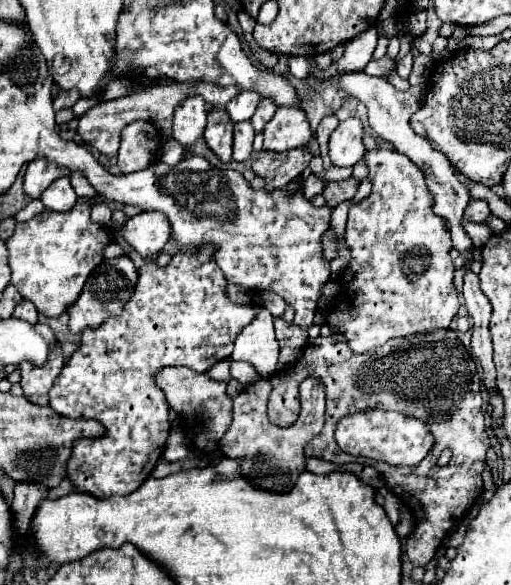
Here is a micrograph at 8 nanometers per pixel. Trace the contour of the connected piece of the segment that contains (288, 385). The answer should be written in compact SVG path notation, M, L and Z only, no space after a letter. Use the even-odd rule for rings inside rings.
M439 329L433 333L417 333L403 339L389 339L385 345L371 353L355 355L347 345L345 337L317 337L305 347L301 359L287 369L277 371L269 381L273 391L269 395L269 421L279 427L291 427L299 415L299 385L305 377L317 377L325 385L327 413L321 433L305 445L305 457L317 457L333 461L337 465L361 463L375 467L389 491L399 497L401 503L413 513L415 529L407 537L407 557L415 567L427 567L441 547L449 529L469 511L483 493L481 473L485 469L485 453L491 447L485 415L481 411L483 399L479 391L479 375L469 351L457 339L451 329ZM381 407L387 411L401 411L411 417L425 419L435 437L435 445L421 465L415 467L393 467L379 461L355 457L343 453L335 443L335 425L341 417ZM449 447L453 459L449 465L439 467L437 459L441 451Z

